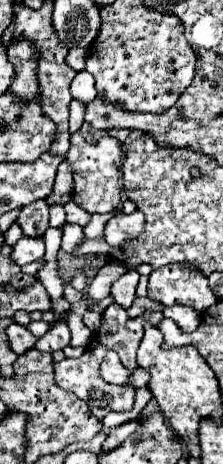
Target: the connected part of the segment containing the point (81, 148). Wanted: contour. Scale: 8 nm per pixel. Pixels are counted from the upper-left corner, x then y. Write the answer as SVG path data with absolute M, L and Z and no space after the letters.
M83 124L71 134L71 148L65 162L73 168L75 190L73 202L89 214L107 214L121 208L121 178L119 168L123 164L123 152L119 140L111 138L105 130L95 130L91 124Z

